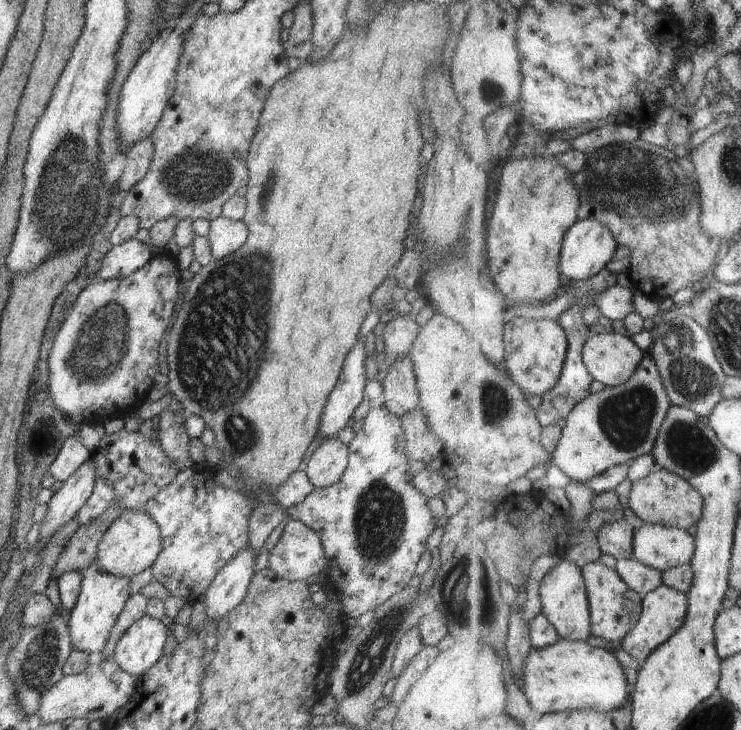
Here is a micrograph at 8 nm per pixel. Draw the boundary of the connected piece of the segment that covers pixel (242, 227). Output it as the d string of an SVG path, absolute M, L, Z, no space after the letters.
M220 215L210 221L207 235L211 252L216 259L224 258L244 246L248 228L242 221L232 220Z

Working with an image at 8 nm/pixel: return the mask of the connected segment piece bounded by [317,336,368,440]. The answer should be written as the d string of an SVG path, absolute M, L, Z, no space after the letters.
M358 336L354 348L348 352L342 364L342 372L336 386L328 395L317 435L324 440L339 438L340 431L351 426L352 413L358 408L358 404L366 398L364 387L368 381L364 343L362 336Z

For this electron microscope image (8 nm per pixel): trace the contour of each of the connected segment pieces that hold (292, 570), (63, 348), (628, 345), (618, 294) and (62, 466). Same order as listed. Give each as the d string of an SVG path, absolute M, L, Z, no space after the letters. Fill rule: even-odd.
M290 517L277 544L270 550L269 567L284 580L301 581L316 574L325 574L327 562L320 536L301 520Z
M162 250L155 251L152 258L140 270L133 272L130 276L120 279L95 279L92 284L89 284L80 292L66 320L62 322L62 328L60 328L60 332L57 332L56 338L53 340L52 350L48 354L48 388L50 396L52 396L54 404L64 412L64 416L68 416L72 420L72 423L78 423L79 425L82 423L104 423L111 418L124 419L126 416L137 415L137 410L147 400L147 395L153 388L153 378L159 367L158 348L160 348L162 339L166 338L177 311L176 300L178 298L179 282L180 270L177 259L174 255Z
M611 331L592 335L585 348L585 362L605 386L622 386L640 370L644 352L630 335Z
M616 285L596 298L596 305L603 316L612 320L626 320L635 310L633 288Z
M73 432L64 440L64 444L50 468L49 474L54 476L54 480L64 482L72 476L84 462L90 458L91 451L82 444L80 436Z

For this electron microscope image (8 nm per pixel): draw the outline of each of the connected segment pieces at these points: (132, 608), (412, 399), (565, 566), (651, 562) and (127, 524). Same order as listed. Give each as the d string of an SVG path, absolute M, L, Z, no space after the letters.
M142 592L130 595L130 598L126 601L118 620L112 627L110 636L106 640L106 646L102 648L102 654L105 659L110 660L112 652L114 652L114 646L116 642L120 640L120 637L138 620L141 616L145 615L147 604L147 598Z
M410 354L400 356L387 368L387 374L382 382L385 398L384 406L396 416L404 416L420 404L420 394L416 386L414 366Z
M567 559L559 562L543 578L541 595L544 598L542 611L548 616L548 620L552 620L552 624L559 629L561 638L585 643L590 640L593 634L591 600L584 570L580 564Z
M645 523L635 533L635 558L663 573L691 564L696 551L696 535L680 527Z
M123 510L108 527L104 538L98 544L95 556L96 566L102 572L108 572L112 576L132 578L154 564L161 548L162 536L156 520L152 520L152 516L148 516L148 512L144 510Z

